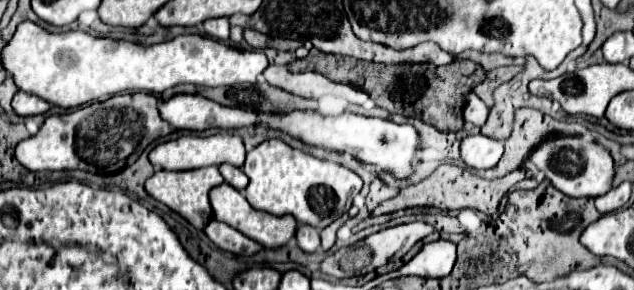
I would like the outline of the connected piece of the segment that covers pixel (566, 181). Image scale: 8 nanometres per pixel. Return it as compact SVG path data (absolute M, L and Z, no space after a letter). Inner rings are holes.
M551 137L541 143L529 157L541 171L545 171L547 179L569 197L601 197L613 187L615 179L615 161L611 153L599 143L581 143L571 137Z

